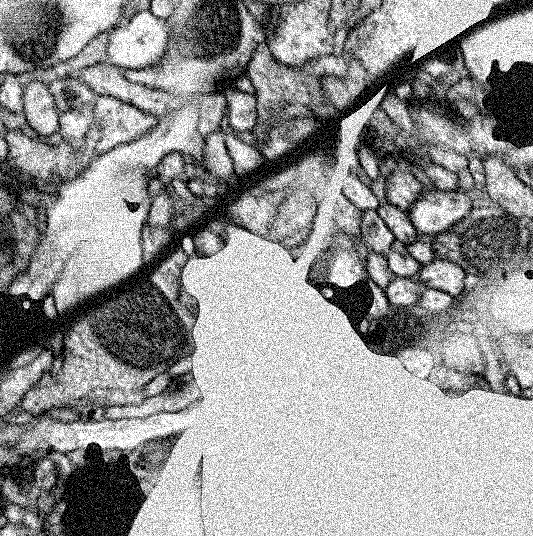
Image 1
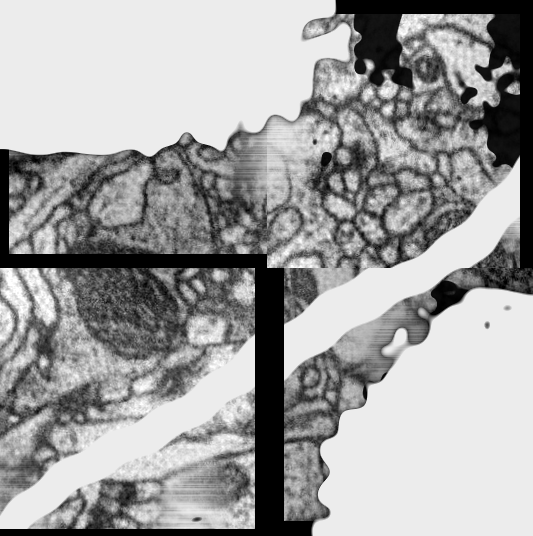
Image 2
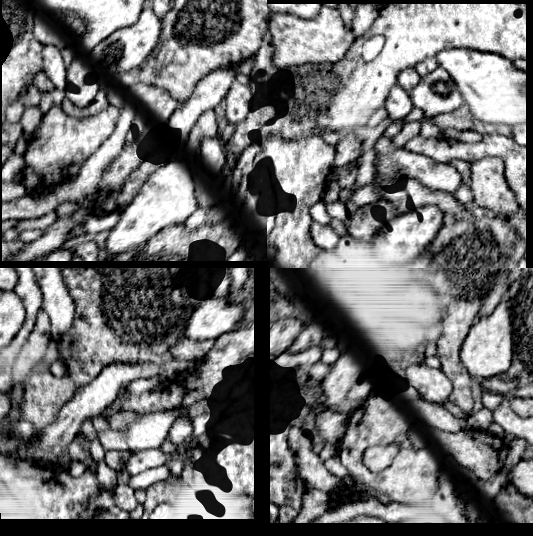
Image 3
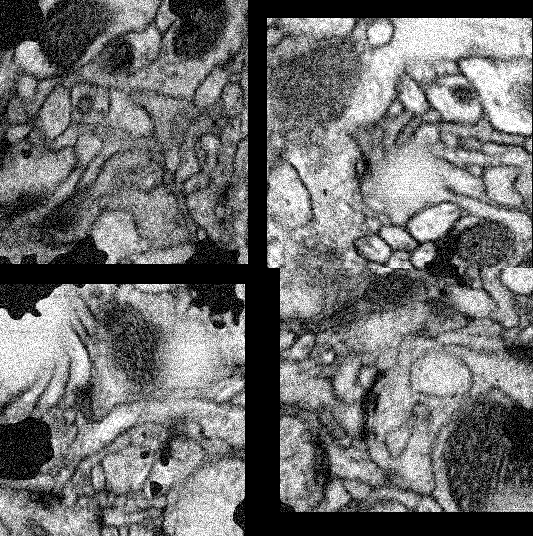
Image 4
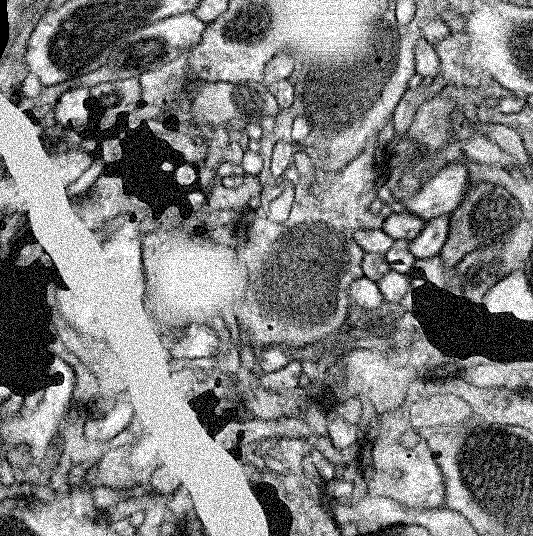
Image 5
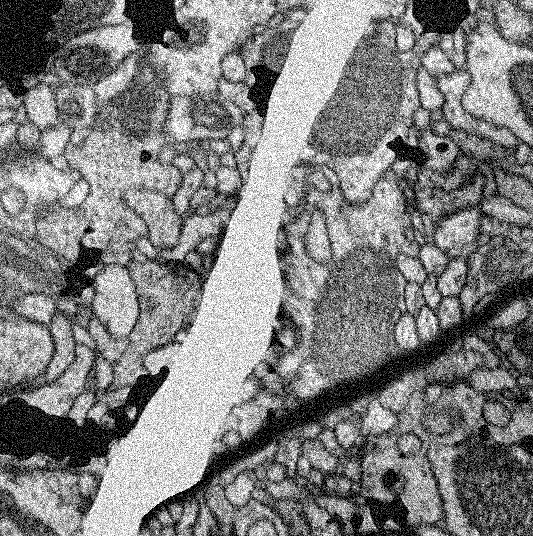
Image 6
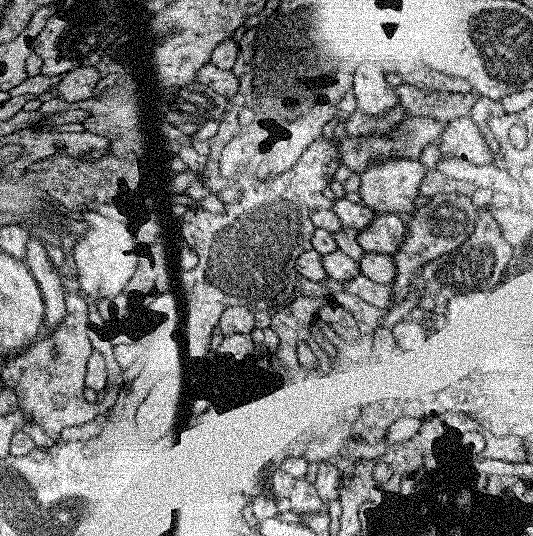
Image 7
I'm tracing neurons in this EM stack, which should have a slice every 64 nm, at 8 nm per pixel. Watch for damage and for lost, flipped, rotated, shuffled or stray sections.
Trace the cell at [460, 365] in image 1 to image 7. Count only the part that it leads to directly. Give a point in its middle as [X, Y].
[411, 336]

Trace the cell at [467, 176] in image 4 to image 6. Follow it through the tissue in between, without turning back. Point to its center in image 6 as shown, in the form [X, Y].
[502, 209]

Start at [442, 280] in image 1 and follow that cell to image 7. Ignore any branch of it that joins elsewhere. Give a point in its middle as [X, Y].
[377, 267]

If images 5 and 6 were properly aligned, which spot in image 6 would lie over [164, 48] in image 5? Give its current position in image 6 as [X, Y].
[111, 57]

